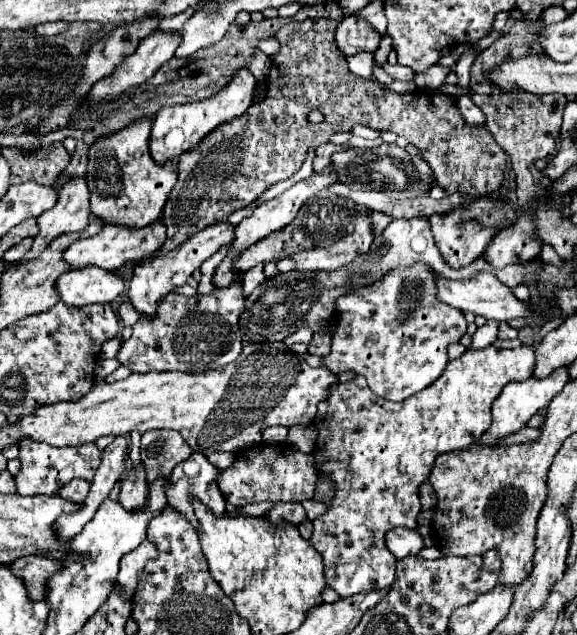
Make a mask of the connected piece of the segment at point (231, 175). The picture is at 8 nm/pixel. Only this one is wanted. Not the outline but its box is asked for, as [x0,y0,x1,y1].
[161,19,507,251]

